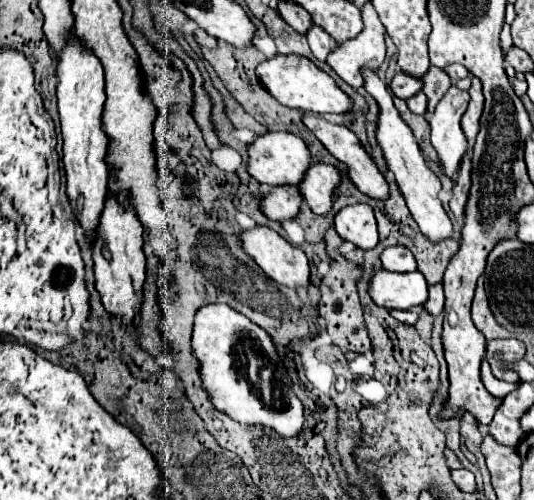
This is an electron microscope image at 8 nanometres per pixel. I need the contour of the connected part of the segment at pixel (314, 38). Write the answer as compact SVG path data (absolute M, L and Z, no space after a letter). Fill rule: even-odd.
M312 25L310 31L306 33L306 37L308 37L314 57L320 61L324 61L326 55L334 49L334 39L330 39L330 35L326 35L326 31L322 31L322 27L318 27L318 25Z

